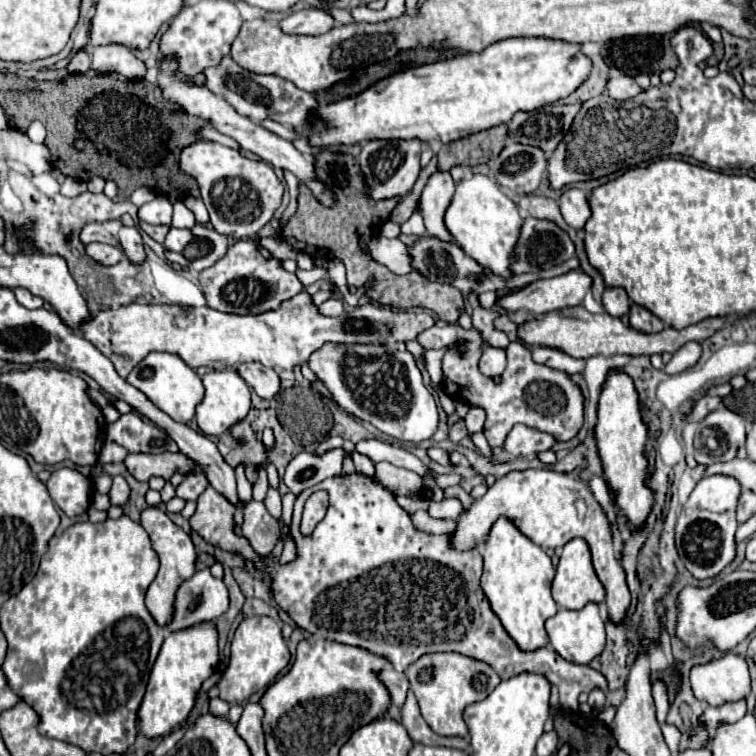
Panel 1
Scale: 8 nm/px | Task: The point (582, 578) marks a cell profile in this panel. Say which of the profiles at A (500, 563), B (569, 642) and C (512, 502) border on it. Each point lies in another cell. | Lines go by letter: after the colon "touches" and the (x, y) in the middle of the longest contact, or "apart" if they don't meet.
A: touches (551, 589)
B: touches (581, 607)
C: touches (591, 562)

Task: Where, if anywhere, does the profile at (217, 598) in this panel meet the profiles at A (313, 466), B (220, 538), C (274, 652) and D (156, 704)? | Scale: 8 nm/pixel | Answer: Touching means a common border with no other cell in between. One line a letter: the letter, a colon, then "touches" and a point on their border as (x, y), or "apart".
A: apart
B: apart
C: apart
D: touches (190, 628)

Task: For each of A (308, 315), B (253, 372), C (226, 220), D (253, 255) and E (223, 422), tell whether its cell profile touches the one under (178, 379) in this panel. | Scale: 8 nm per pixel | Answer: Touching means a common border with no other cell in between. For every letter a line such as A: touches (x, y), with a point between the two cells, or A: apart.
A: touches (161, 351)
B: apart
C: apart
D: apart
E: touches (202, 397)

